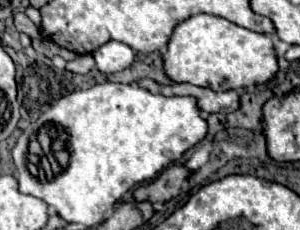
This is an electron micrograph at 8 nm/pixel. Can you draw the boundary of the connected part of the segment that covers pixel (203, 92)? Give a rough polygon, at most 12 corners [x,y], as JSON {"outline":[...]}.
{"outline":[[153,80],[139,86],[153,94],[195,96],[203,112],[235,112],[237,90],[215,92],[193,84],[159,88]]}

